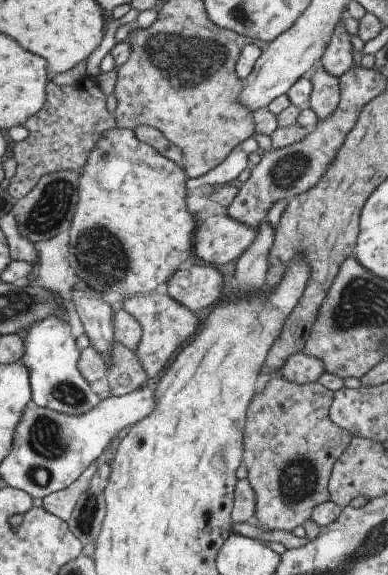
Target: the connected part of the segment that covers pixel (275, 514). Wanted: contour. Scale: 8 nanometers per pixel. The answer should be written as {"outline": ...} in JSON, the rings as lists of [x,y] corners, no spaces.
{"outline":[[[279,374],[270,378],[264,388],[254,394],[243,428],[241,464],[246,468],[246,479],[254,490],[256,508],[253,517],[260,528],[266,528],[268,532],[284,530],[292,533],[294,528],[311,519],[314,506],[329,501],[327,481],[332,466],[348,448],[352,438],[347,430],[329,419],[332,397],[333,392],[317,382],[297,385],[284,380]]]}

